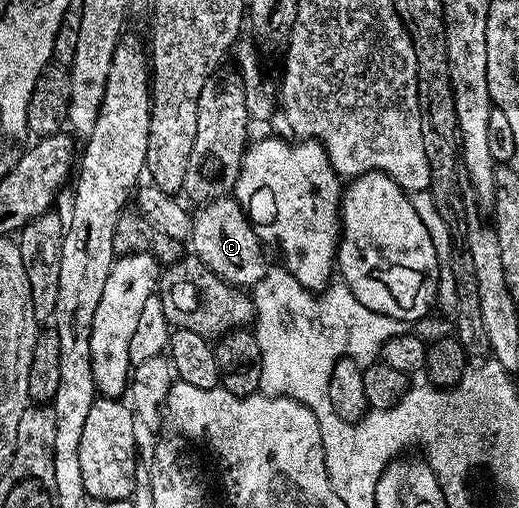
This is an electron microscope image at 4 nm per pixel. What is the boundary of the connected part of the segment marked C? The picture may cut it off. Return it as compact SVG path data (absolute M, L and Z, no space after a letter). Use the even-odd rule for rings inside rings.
M233 197L203 203L193 212L188 243L189 246L190 243L194 246L191 247L192 254L199 258L213 275L234 287L252 289L261 281L268 268L264 245L258 240L258 235L252 229L242 206Z

